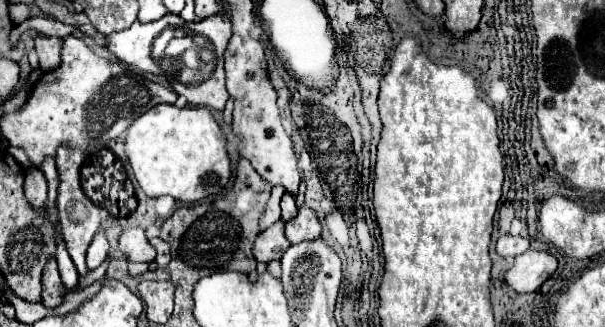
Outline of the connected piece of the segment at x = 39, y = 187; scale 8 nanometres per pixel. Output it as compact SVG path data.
M35 169L25 171L25 197L33 209L43 211L47 199L47 179L43 177L41 171Z

